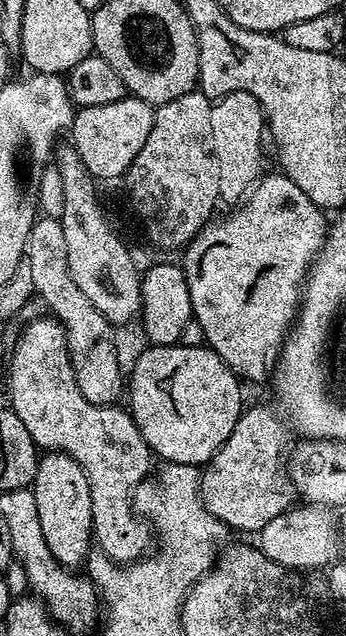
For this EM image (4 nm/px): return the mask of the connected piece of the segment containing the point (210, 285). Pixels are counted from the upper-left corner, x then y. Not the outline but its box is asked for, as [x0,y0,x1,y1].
[181,172,329,382]

